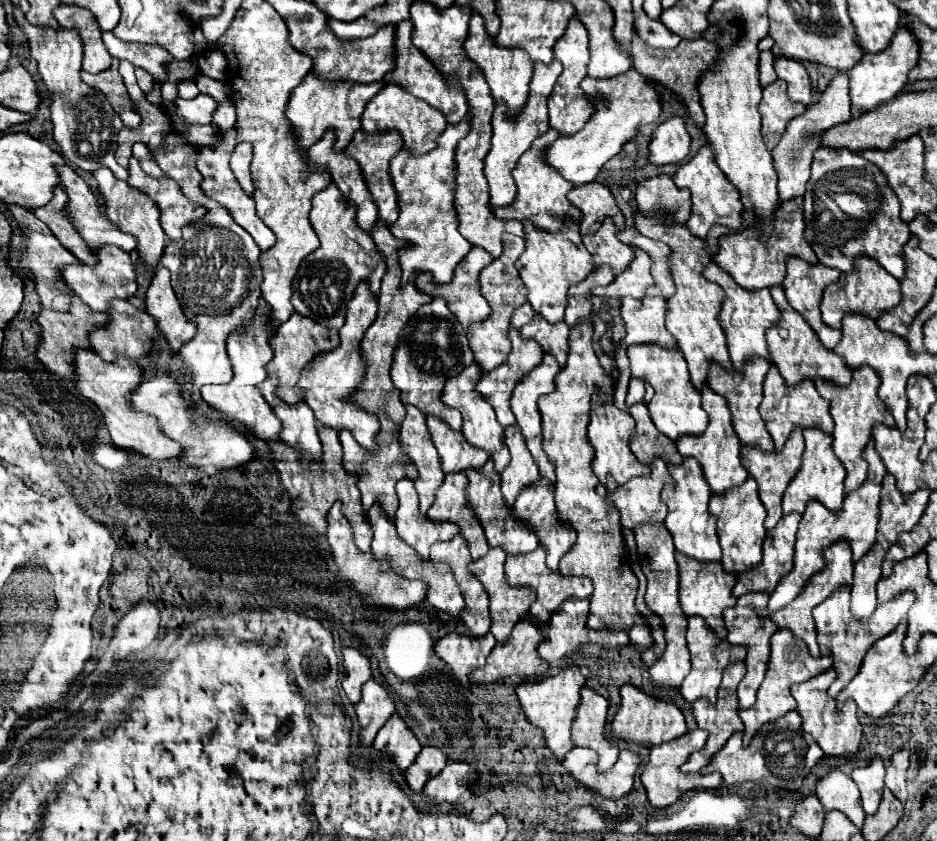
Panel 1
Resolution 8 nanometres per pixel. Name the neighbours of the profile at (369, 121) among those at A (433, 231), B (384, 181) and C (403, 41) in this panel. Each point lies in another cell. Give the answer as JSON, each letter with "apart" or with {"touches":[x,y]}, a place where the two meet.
{"A":{"touches":[427,150]},"B":{"touches":[386,130]},"C":{"touches":[420,98]}}

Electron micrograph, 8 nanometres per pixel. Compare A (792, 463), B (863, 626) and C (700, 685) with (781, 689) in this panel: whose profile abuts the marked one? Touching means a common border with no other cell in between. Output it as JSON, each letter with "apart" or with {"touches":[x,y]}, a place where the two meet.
{"A":"apart","B":{"touches":[832,657]},"C":"apart"}

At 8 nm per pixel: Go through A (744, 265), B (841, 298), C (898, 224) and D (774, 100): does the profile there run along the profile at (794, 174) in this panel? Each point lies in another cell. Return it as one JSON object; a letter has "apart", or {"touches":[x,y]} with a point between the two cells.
{"A":{"touches":[791,198]},"B":"apart","C":{"touches":[810,170]},"D":{"touches":[784,128]}}

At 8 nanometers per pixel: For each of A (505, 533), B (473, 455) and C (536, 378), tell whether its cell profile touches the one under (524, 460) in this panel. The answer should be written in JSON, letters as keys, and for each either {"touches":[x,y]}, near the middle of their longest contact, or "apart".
{"A":{"touches":[502,491]},"B":"apart","C":{"touches":[528,449]}}

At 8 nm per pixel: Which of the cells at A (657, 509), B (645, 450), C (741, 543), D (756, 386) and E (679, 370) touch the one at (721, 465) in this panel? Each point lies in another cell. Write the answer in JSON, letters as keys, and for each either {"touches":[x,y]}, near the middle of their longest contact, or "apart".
{"A":"apart","B":{"touches":[678,450]},"C":{"touches":[731,486]},"D":{"touches":[728,408]},"E":{"touches":[707,417]}}

